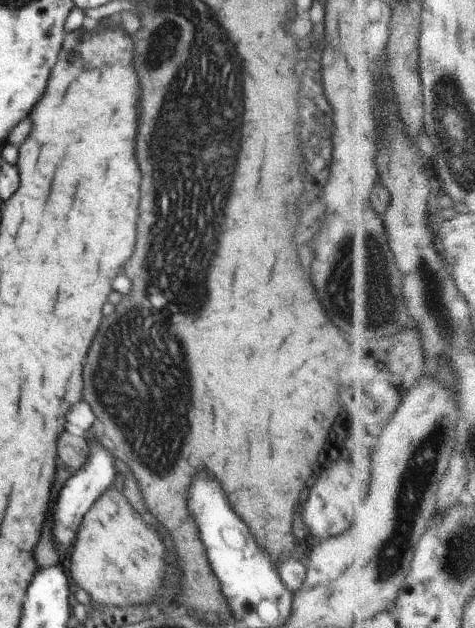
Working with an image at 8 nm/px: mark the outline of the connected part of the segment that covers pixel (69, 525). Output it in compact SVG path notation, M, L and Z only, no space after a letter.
M89 441L89 443L91 450L87 461L83 463L83 467L75 475L71 476L69 483L65 483L65 487L59 493L57 505L55 505L55 523L53 523L55 531L53 533L55 533L55 543L57 543L59 551L63 551L73 544L72 541L77 535L77 530L85 514L93 507L93 503L99 499L99 495L103 495L114 483L114 480L118 478L115 459L108 451L110 446L105 442Z

